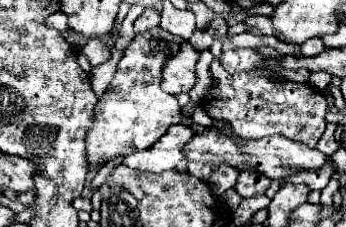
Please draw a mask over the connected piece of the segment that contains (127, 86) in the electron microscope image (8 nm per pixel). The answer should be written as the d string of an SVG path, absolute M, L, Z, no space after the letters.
M160 27L134 37L132 45L118 63L116 77L94 107L94 123L90 131L86 131L88 169L98 169L116 157L126 157L134 151L152 147L170 125L182 121L176 97L160 89L162 67L174 51L178 51L178 39Z

